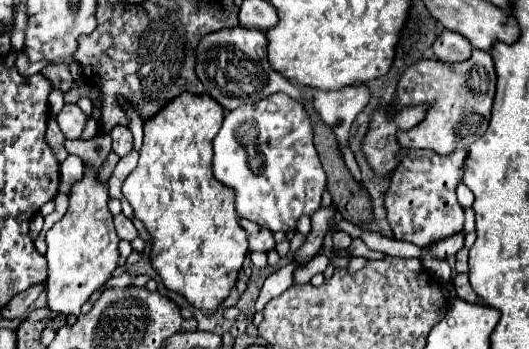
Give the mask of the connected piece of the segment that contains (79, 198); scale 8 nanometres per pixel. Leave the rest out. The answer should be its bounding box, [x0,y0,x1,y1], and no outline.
[46,166,118,314]

